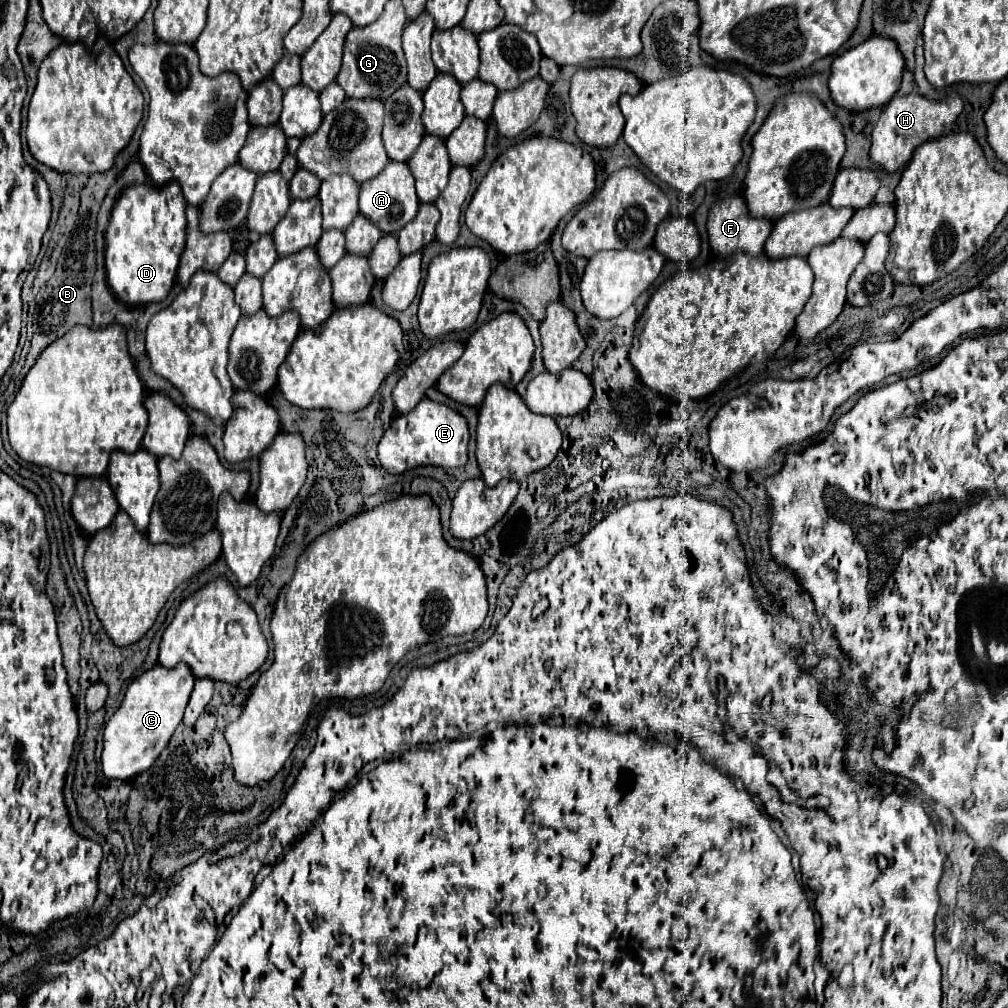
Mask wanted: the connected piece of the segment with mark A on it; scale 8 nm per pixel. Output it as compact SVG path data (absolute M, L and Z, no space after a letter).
M389 161L377 177L365 181L361 185L361 193L359 193L359 211L371 223L375 223L383 233L397 233L401 227L405 227L419 211L415 179L413 179L407 163Z

